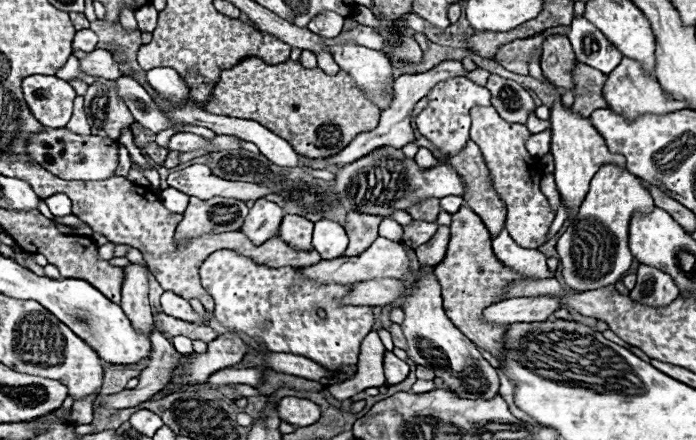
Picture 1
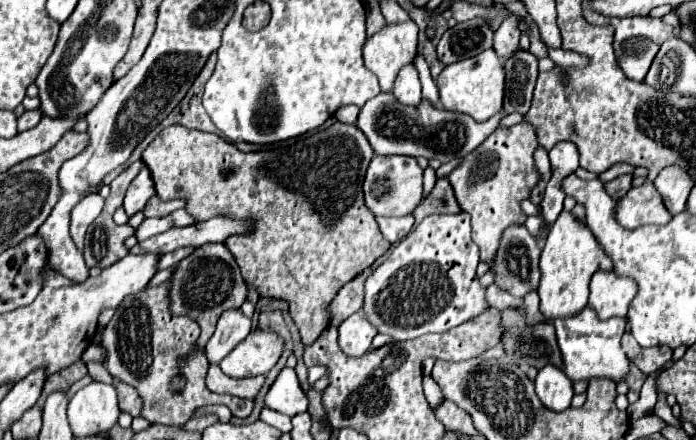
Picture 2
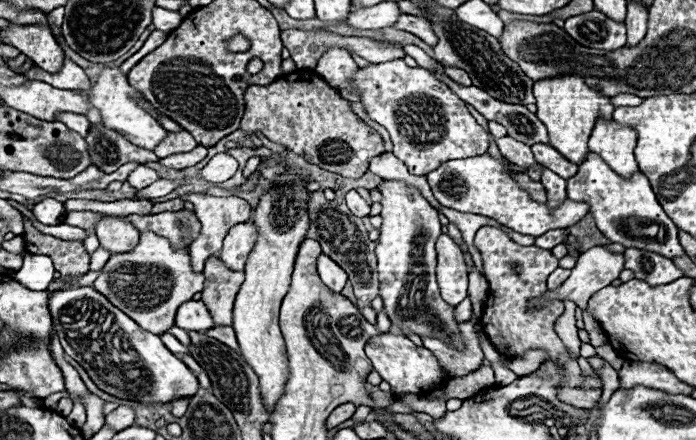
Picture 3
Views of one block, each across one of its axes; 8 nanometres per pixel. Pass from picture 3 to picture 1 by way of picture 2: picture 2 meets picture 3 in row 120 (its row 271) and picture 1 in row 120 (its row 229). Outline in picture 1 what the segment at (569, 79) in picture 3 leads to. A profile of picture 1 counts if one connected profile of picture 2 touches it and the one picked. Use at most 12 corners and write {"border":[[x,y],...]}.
{"border":[[550,108],[556,188],[574,220],[592,176],[624,168],[588,118]]}

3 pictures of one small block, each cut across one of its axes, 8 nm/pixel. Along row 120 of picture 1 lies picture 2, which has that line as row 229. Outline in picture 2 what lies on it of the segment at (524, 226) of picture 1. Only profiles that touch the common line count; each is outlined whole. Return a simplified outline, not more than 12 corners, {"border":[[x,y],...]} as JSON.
{"border":[[532,124],[500,126],[448,176],[480,260],[526,222]]}

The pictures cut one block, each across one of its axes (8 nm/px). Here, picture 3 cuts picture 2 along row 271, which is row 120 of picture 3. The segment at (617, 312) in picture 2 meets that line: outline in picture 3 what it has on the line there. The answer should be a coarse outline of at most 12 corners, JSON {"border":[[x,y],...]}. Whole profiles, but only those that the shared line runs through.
{"border":[[598,120],[588,140],[622,178],[638,172],[634,130]]}

